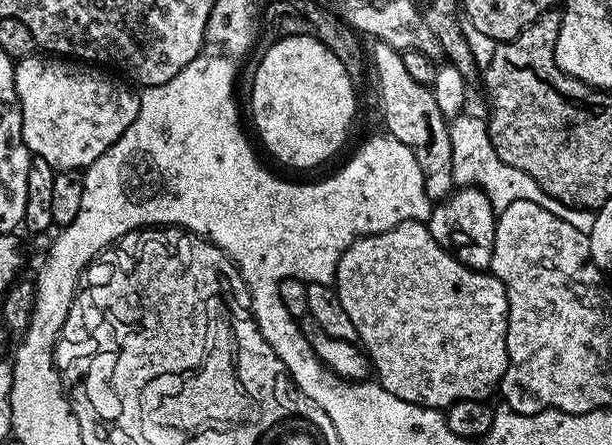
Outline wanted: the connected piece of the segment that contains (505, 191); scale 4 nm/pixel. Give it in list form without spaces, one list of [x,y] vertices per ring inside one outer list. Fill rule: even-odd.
[[[463,112],[450,121],[449,136],[451,140],[453,178],[458,187],[475,186],[484,192],[492,204],[496,213],[501,213],[518,200],[528,200],[533,204],[539,204],[552,215],[559,216],[572,224],[580,225],[581,216],[578,207],[563,205],[549,194],[543,192],[538,182],[527,175],[522,169],[513,165],[505,164],[499,160],[493,152],[492,140],[489,136],[488,123],[481,119]]]

